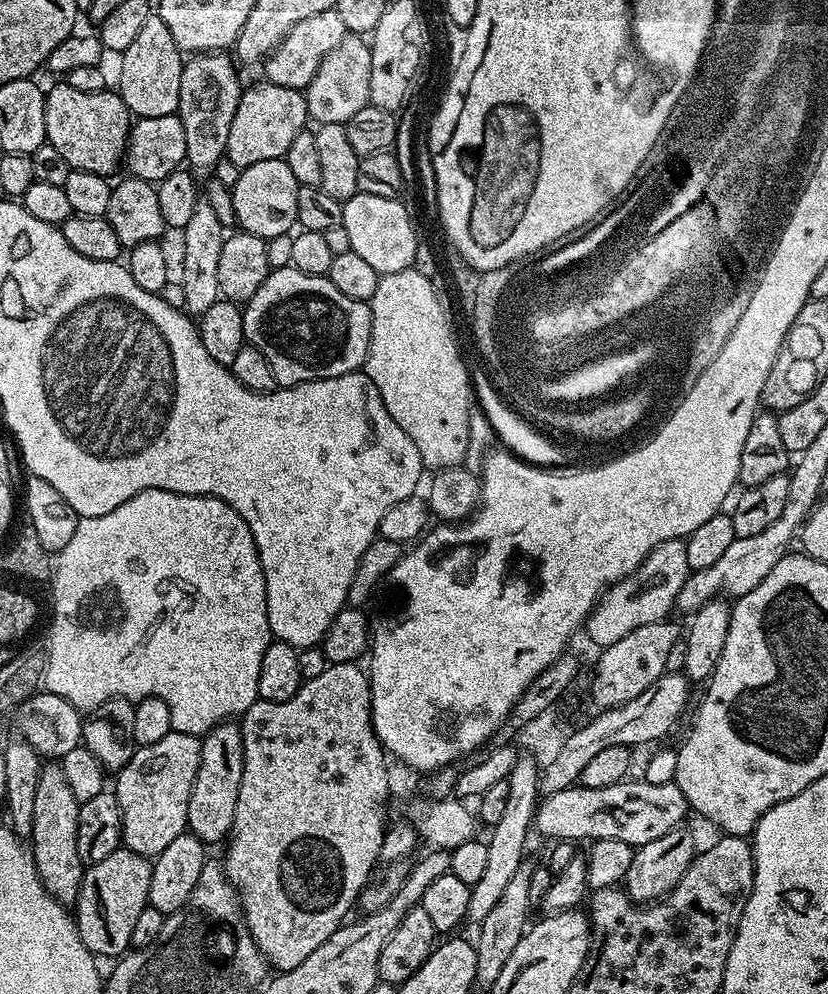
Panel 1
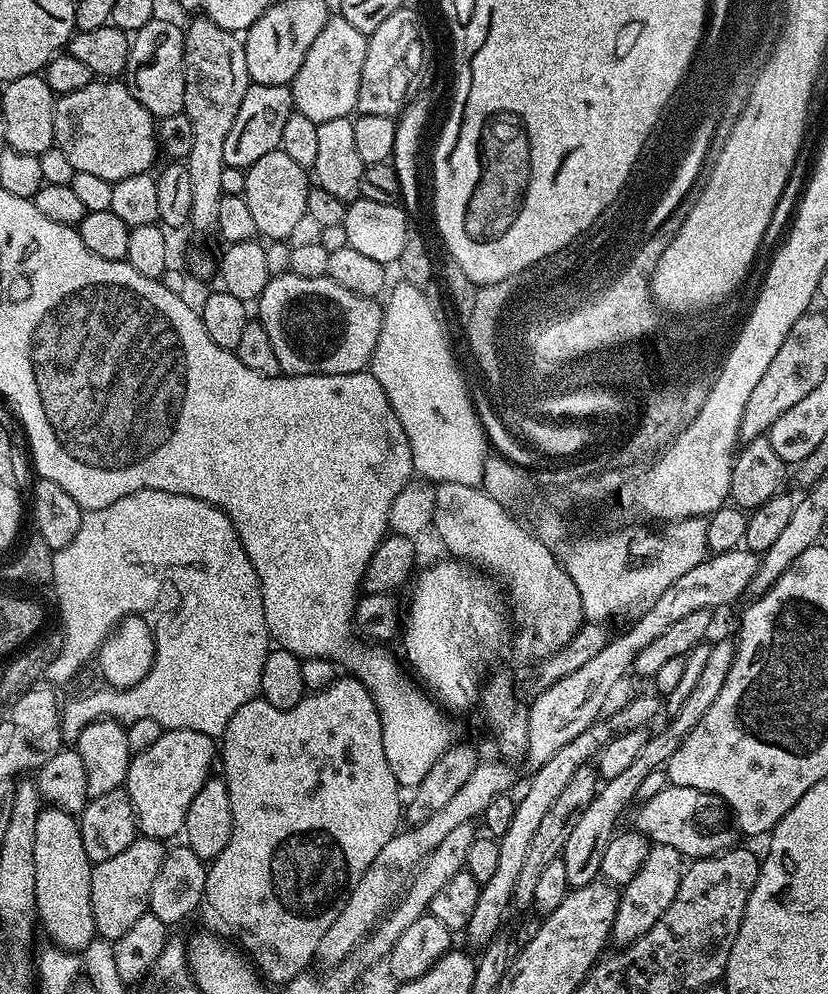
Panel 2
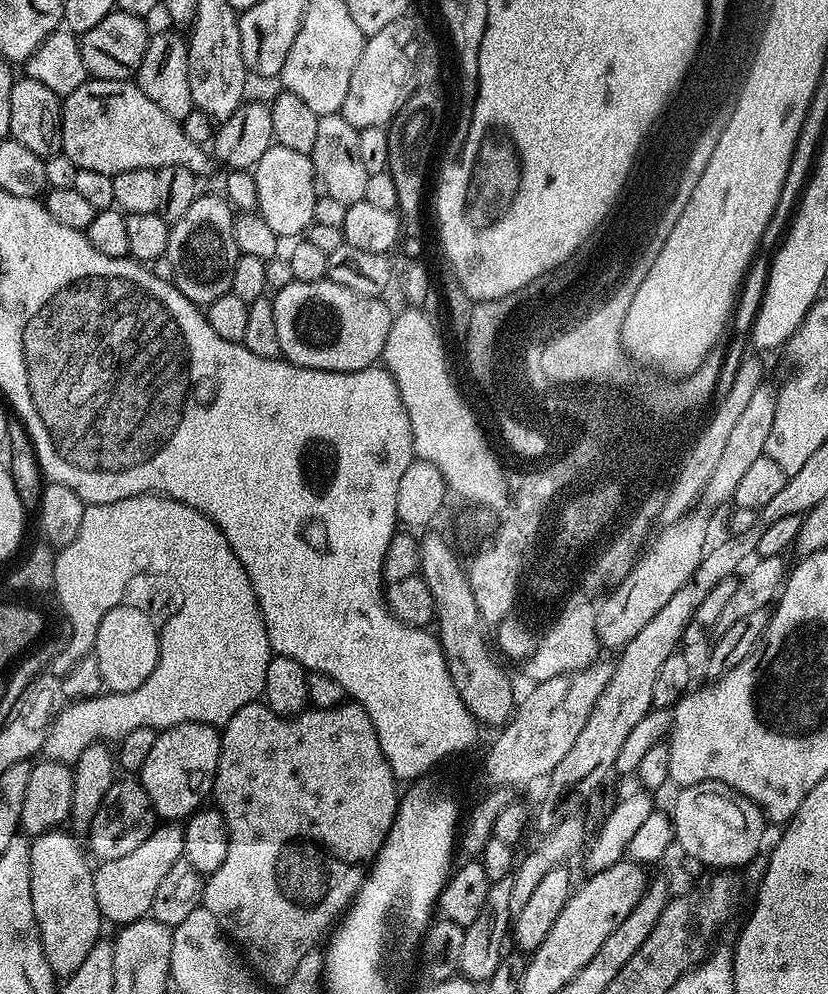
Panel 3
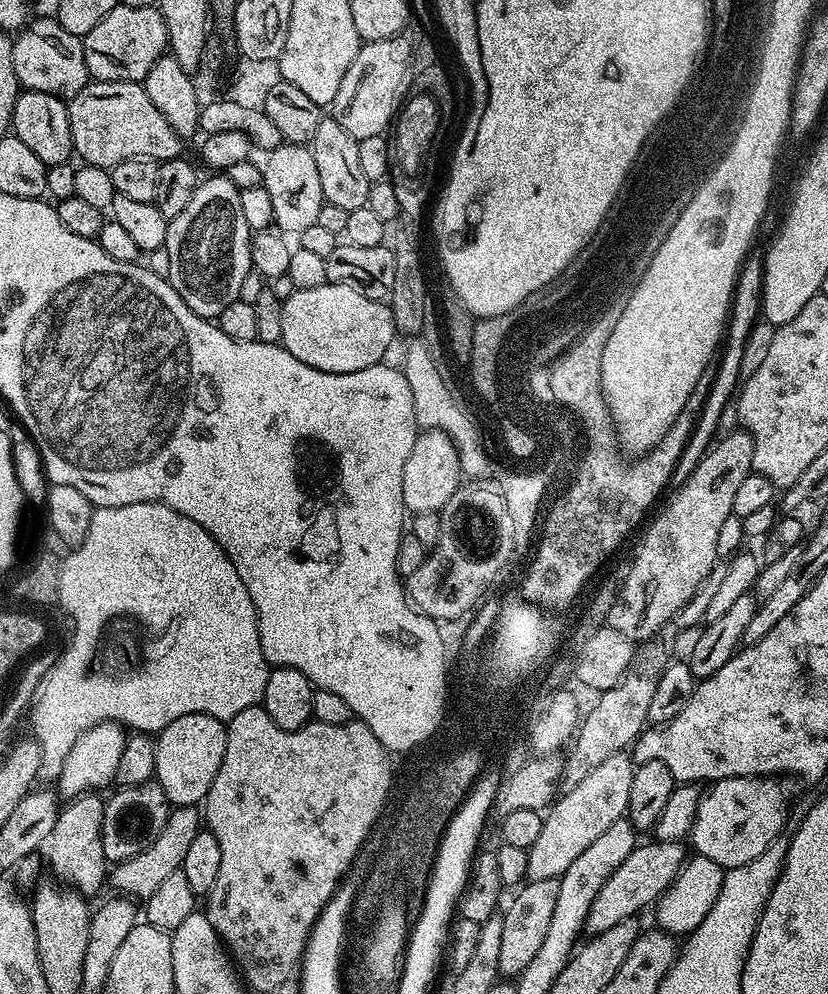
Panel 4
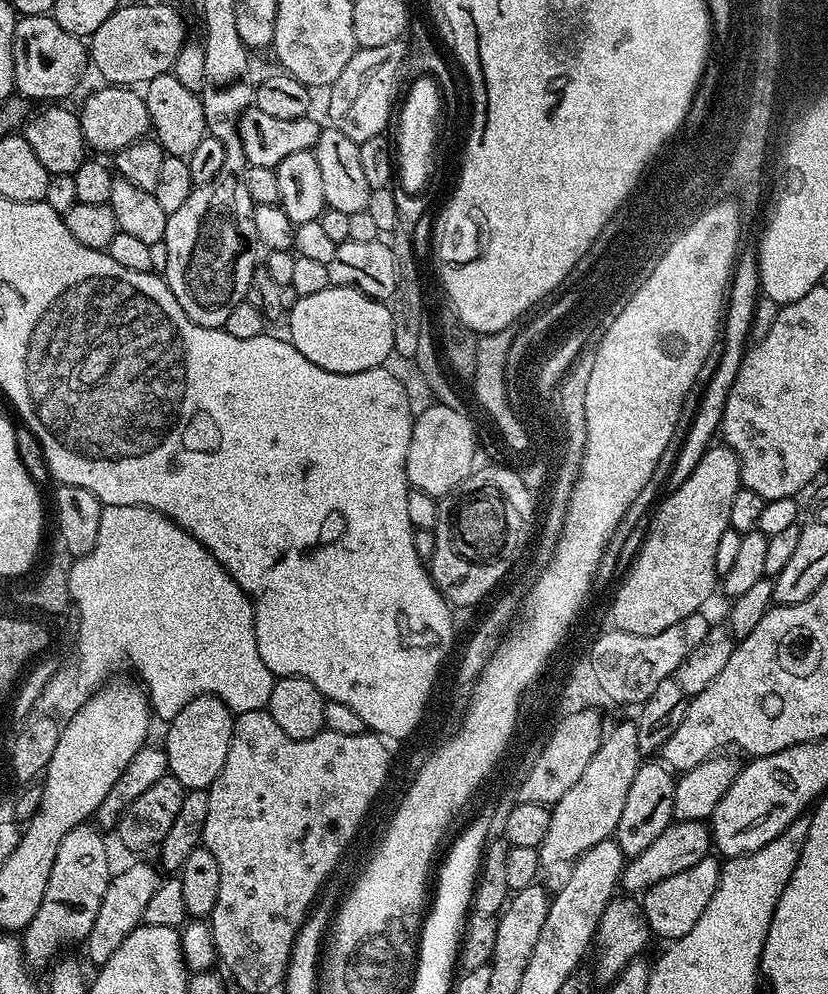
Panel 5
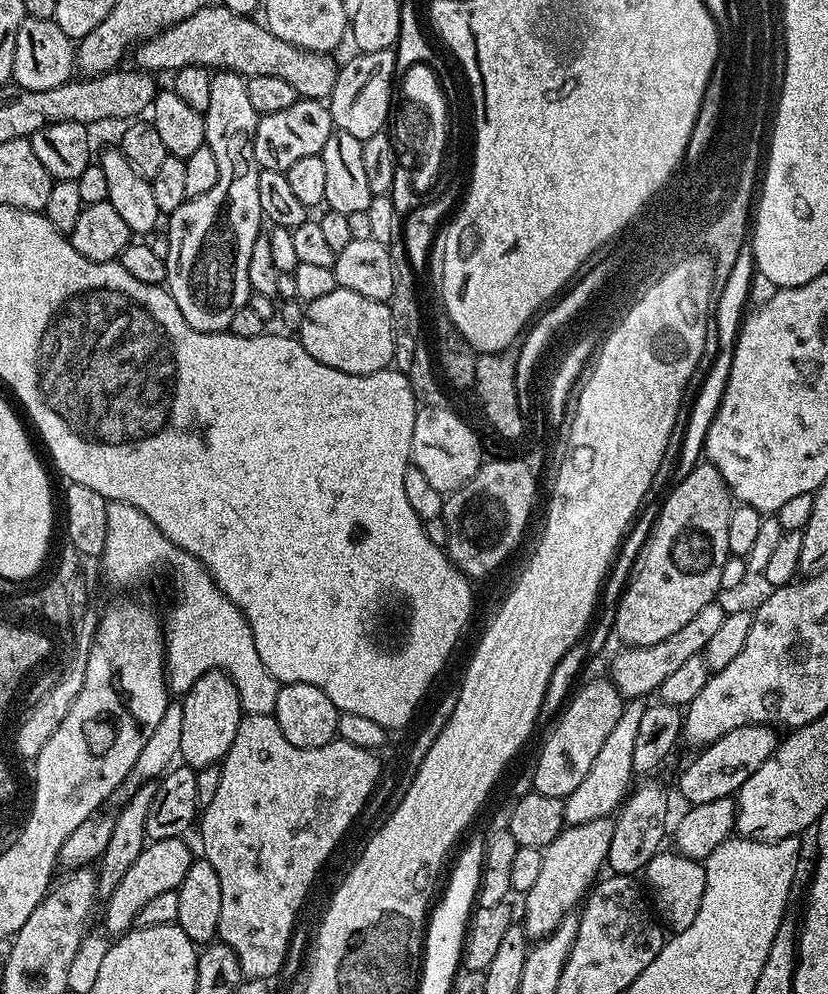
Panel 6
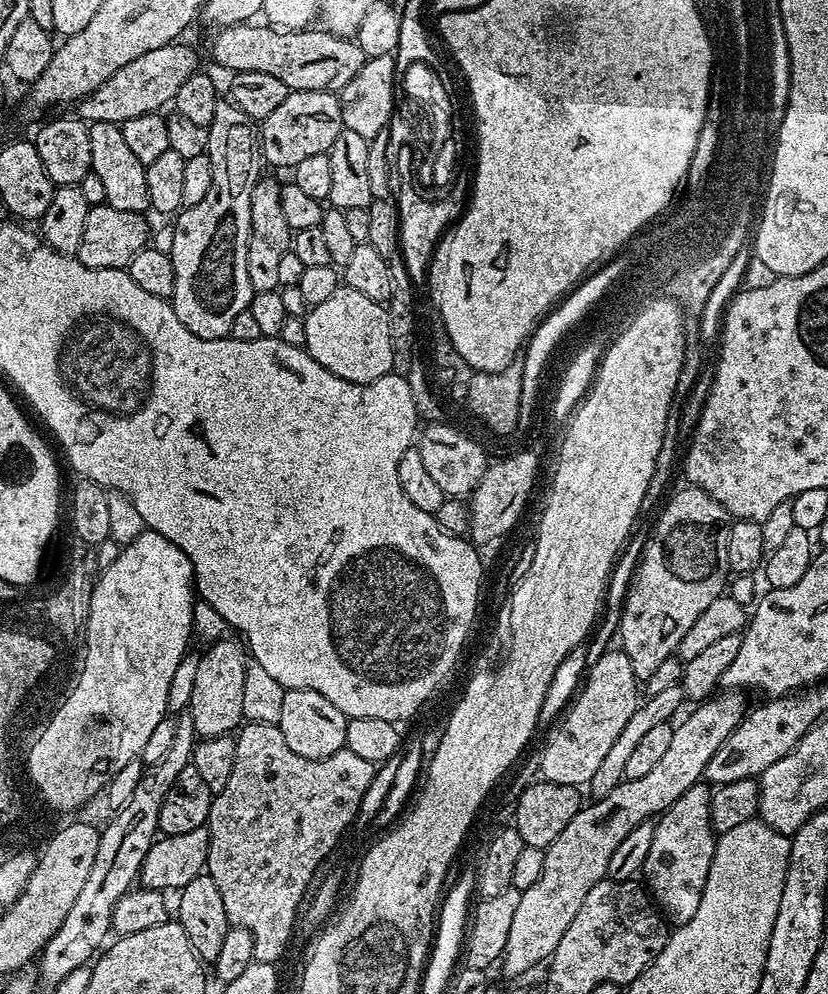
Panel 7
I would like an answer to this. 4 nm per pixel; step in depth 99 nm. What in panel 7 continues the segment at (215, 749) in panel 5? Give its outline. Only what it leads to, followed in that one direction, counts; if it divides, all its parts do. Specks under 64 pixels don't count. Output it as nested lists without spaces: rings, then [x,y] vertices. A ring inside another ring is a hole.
[[[221,638],[211,641],[207,645],[208,653],[205,651],[198,662],[198,674],[195,675],[193,694],[190,695],[186,711],[190,714],[190,718],[194,718],[194,730],[197,737],[200,738],[205,736],[227,736],[235,733],[244,720],[242,690],[246,682],[250,656],[246,651],[245,645],[239,639],[236,639],[237,641],[228,639]]]

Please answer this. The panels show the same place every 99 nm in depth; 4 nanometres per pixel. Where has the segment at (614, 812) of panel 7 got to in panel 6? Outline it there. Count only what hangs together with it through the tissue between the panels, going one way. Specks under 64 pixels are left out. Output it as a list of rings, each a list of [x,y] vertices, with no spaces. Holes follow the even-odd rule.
[[[607,816],[594,822],[573,824],[565,827],[564,831],[558,834],[558,838],[554,838],[554,842],[550,842],[550,846],[542,850],[544,853],[542,871],[534,886],[530,886],[530,890],[522,896],[524,900],[522,923],[524,931],[533,941],[549,936],[560,925],[562,918],[577,911],[578,905],[587,897],[601,875],[600,867],[603,869],[607,865],[614,828],[615,819]]]

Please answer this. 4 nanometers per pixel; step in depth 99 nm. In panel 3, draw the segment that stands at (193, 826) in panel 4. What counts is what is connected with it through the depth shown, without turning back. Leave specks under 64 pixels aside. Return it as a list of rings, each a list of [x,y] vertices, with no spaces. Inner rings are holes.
[[[164,822],[155,828],[131,854],[122,858],[103,861],[93,871],[94,898],[98,898],[98,910],[105,921],[115,926],[132,924],[135,920],[143,920],[152,911],[154,893],[158,891],[164,875],[174,867],[184,854],[184,830],[179,823]]]

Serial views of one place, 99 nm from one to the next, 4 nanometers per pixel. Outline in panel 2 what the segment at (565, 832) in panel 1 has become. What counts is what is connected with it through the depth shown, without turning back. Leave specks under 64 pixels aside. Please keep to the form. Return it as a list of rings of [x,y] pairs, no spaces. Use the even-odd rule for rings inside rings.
[[[672,784],[658,790],[654,798],[643,801],[639,806],[635,831],[648,837],[652,844],[674,846],[674,850],[678,850],[685,858],[715,856],[733,843],[731,834],[724,829],[725,809],[721,801],[710,798],[707,792]]]

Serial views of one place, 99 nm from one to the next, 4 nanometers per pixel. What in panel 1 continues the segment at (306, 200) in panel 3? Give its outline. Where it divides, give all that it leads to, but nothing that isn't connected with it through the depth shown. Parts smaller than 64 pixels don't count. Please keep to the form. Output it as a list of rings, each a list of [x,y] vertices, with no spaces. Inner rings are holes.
[[[287,159],[254,162],[254,166],[241,168],[238,182],[234,182],[232,201],[236,223],[243,231],[272,240],[275,236],[293,231],[298,214],[298,190],[302,187],[290,171]]]

